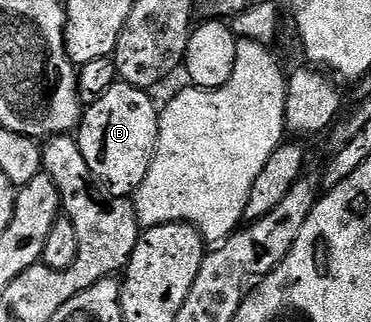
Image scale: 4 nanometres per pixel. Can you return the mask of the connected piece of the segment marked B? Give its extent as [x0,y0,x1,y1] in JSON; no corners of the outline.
[75,80,159,196]

